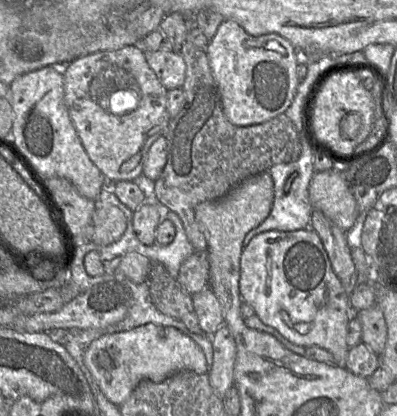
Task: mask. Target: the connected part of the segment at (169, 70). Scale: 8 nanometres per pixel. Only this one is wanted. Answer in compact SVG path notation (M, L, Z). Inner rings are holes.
M145 51L145 58L160 83L167 89L182 88L186 76L186 64L174 51Z

